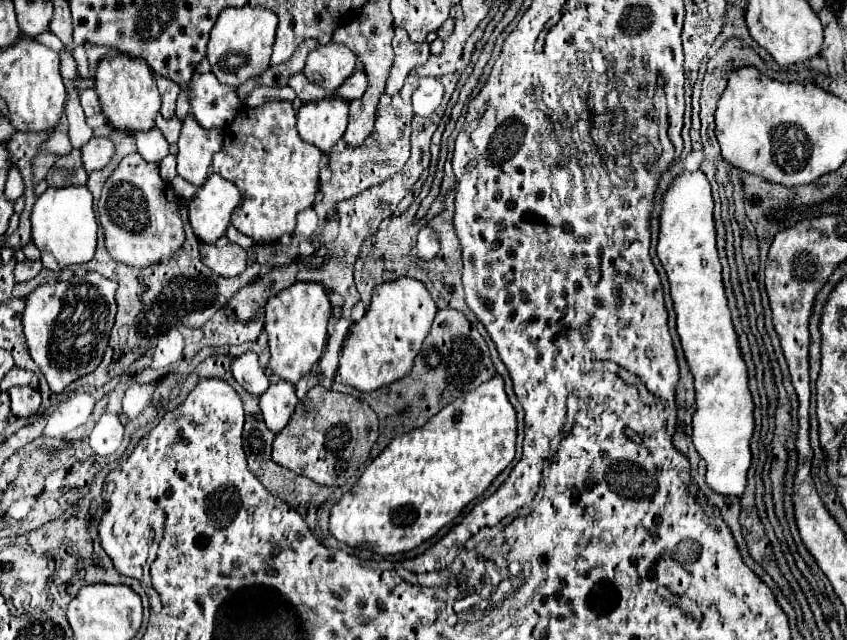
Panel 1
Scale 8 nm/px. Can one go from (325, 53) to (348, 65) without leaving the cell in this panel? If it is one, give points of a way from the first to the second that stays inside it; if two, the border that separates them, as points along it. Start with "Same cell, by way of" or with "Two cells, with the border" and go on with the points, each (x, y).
Same cell, by way of (339, 56)

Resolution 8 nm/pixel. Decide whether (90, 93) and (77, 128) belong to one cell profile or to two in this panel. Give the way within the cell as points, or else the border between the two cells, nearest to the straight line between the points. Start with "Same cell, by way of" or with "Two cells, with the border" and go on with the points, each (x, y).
Two cells, with the border (78, 92), (80, 104), (82, 105), (82, 108), (84, 109), (85, 115), (87, 117)

